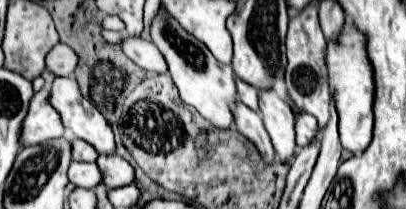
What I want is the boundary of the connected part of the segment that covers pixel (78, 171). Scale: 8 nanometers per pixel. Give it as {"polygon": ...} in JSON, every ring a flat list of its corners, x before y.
{"polygon":[[71,162,69,170,67,170,69,182,81,188,95,188,101,182,101,172,97,168,95,162,87,164,87,162]]}

